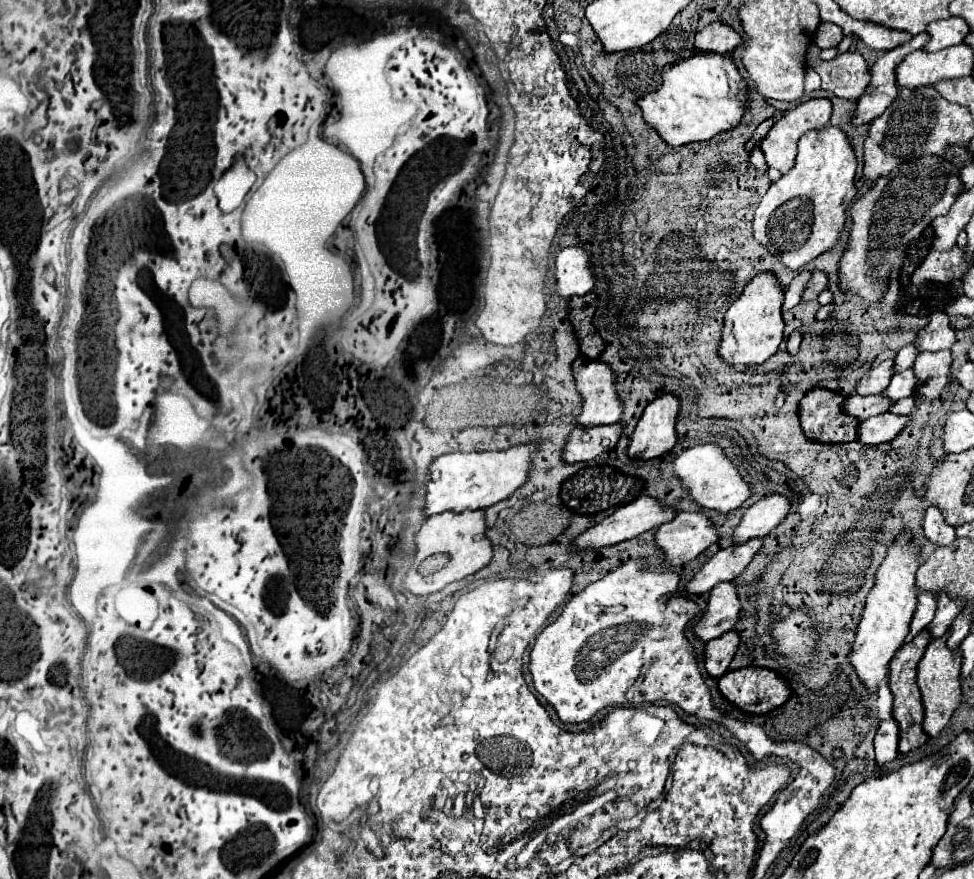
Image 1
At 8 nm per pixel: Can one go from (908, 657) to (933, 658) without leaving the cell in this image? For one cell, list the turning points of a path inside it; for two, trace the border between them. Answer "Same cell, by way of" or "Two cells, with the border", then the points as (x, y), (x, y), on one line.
Two cells, with the border (924, 713), (916, 675), (918, 663), (924, 656), (926, 647), (928, 647), (931, 640)

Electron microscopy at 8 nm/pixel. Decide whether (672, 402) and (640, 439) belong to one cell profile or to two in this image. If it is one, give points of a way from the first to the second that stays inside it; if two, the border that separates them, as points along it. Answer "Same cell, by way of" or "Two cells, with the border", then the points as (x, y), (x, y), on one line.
Same cell, by way of (656, 432)

